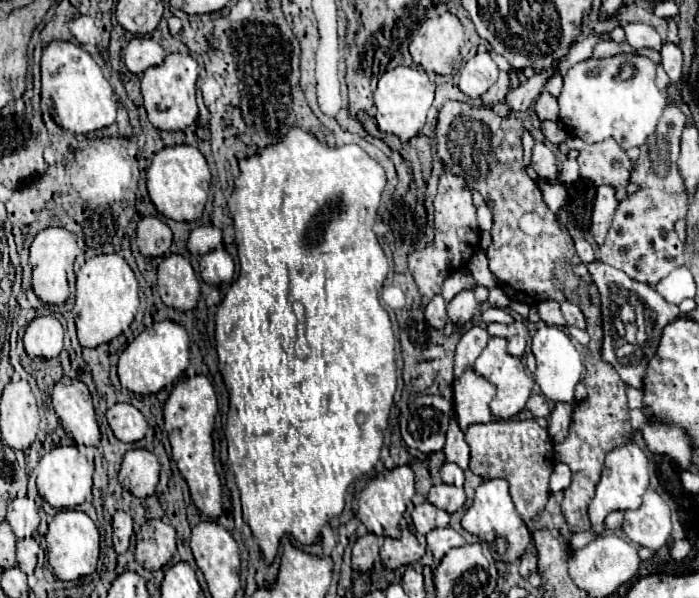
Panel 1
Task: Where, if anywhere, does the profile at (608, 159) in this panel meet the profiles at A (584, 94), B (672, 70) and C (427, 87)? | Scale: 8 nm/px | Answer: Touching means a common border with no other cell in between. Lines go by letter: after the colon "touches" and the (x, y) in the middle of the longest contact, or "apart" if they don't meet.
A: touches (603, 140)
B: apart
C: apart

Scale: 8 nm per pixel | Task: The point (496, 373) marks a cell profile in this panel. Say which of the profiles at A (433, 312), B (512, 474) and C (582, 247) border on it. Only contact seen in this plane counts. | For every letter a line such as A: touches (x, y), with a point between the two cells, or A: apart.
A: apart
B: touches (504, 419)
C: apart

